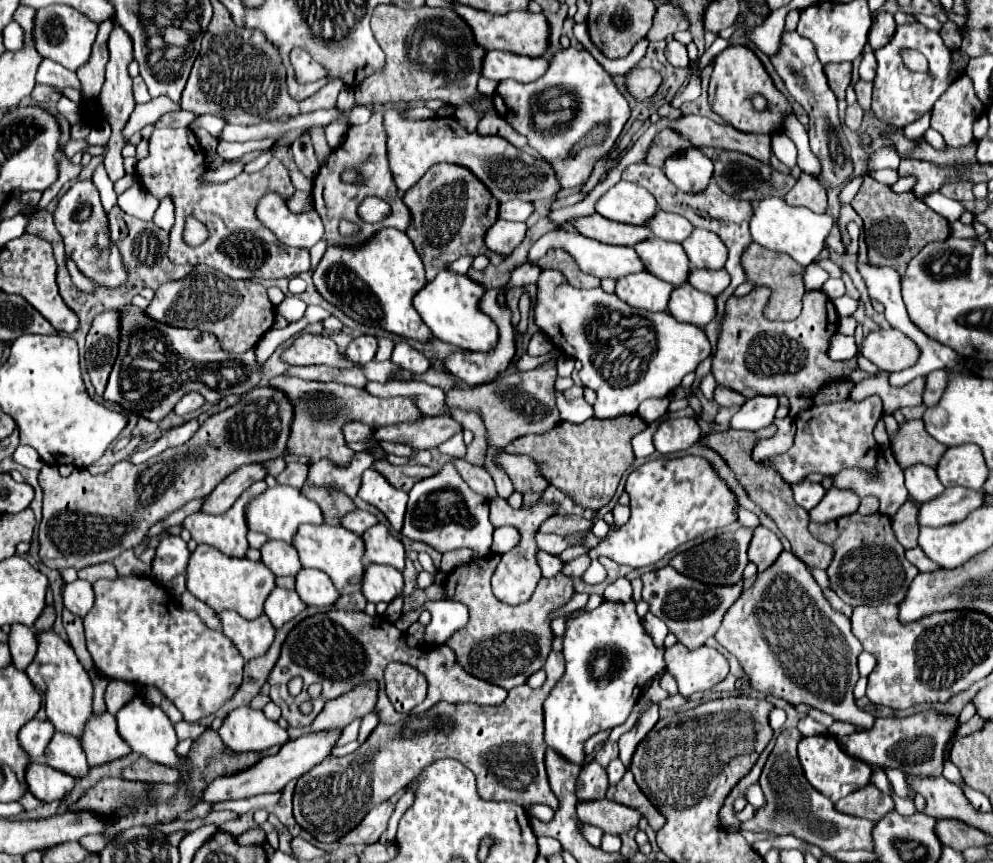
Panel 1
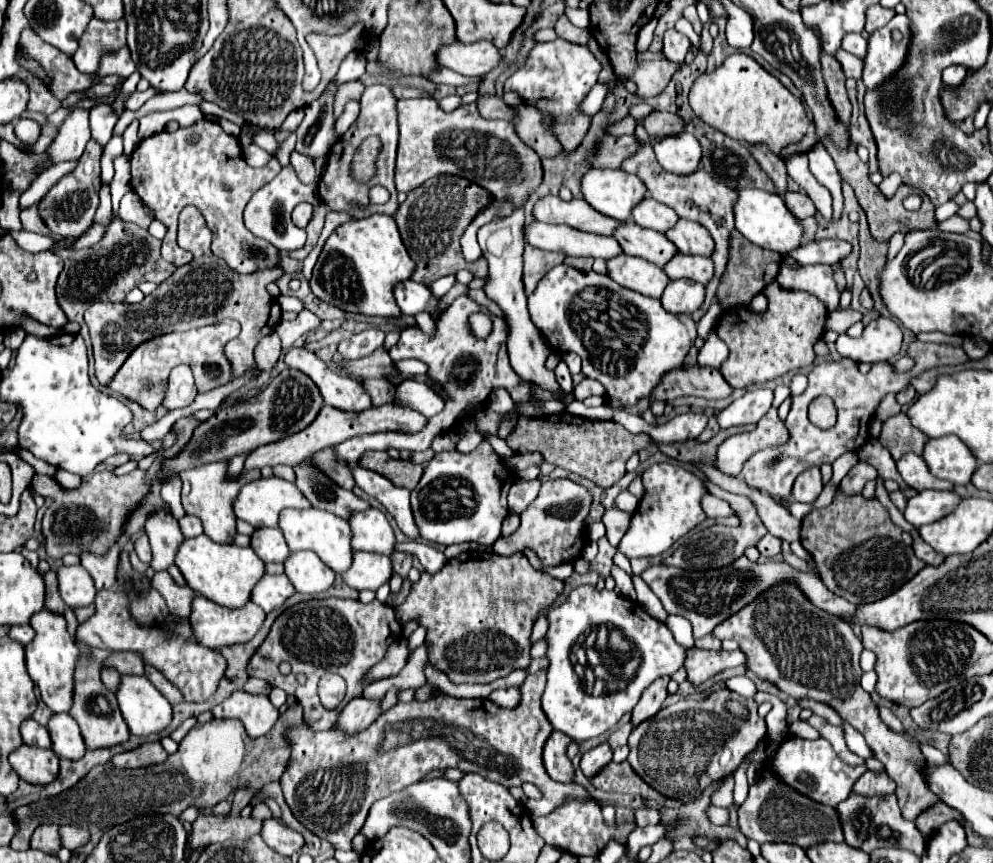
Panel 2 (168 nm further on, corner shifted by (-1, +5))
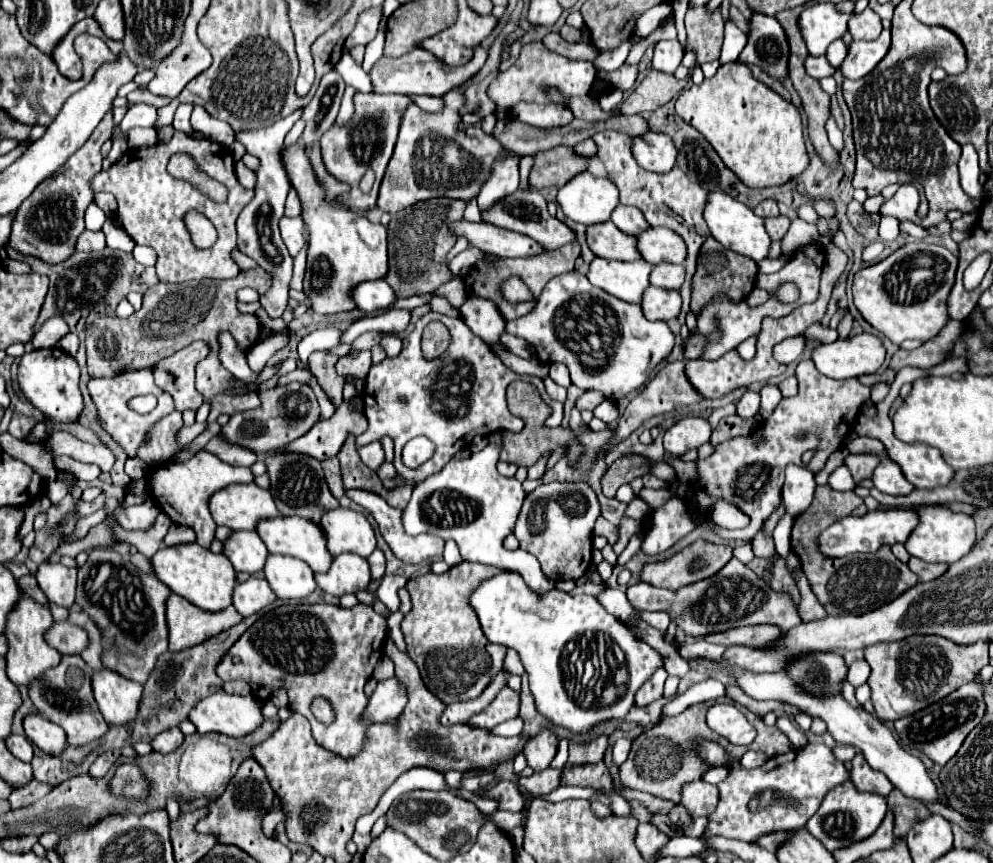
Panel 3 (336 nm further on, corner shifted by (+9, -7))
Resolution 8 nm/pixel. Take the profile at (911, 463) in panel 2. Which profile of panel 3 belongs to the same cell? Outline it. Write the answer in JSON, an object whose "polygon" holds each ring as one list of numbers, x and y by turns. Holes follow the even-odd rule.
{"polygon":[[882,459,878,463,876,471,872,473,872,483,878,491,888,495,908,495,912,491,912,485,908,483,908,479,904,479,900,467,890,459]]}

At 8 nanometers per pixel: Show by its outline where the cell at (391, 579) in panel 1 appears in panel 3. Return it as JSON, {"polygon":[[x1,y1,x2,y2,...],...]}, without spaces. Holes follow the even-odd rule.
{"polygon":[[338,555,332,559,332,567,326,573,314,573,314,579,324,593,342,597,368,587,370,567,360,555]]}

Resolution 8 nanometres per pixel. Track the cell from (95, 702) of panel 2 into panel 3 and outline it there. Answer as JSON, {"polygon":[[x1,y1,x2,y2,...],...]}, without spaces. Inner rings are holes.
{"polygon":[[62,655,62,661,56,667,50,667,48,671,44,671,44,675,40,675,40,679,34,679,28,685,28,695,36,705,38,713,60,725,66,733,68,743,74,747,86,745,102,737,108,729,92,695,90,673,90,667,84,663,80,655]]}

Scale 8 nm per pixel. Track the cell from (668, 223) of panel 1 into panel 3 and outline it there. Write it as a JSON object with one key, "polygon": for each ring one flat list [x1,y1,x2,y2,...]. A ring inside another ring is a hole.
{"polygon":[[618,205,612,215,610,215,610,221,620,229,624,231,626,235,640,235,640,231,648,229,650,225,646,223,642,211,638,207,628,207,628,205]]}

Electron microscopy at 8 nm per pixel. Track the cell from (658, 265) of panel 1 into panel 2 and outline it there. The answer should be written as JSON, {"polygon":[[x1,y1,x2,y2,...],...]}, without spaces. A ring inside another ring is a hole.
{"polygon":[[626,221,626,225,622,225,614,233,614,237,618,239,626,255,642,257,658,267,664,267,678,253,678,249,674,249,674,243,670,243,664,233,642,229,634,221]]}

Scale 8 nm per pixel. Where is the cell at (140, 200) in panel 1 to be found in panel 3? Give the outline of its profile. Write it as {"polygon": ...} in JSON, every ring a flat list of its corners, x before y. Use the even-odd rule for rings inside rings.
{"polygon":[[96,193,96,195,94,195,94,203,96,203,108,217,112,217,114,211,116,211,116,199,114,199,112,195,108,195,108,193]]}

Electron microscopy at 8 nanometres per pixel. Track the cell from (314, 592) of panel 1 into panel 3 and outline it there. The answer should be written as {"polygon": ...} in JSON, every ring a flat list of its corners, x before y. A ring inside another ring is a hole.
{"polygon":[[270,555,264,565,264,577,278,599,304,599,316,589,312,569,286,555]]}

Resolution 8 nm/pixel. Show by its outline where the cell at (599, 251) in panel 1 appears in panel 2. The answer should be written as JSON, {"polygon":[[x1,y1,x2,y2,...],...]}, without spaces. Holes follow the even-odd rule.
{"polygon":[[536,221,526,227,524,235,532,247,544,251,558,251,570,257,600,257,608,261,614,255,622,253,622,247,618,247,618,241,614,237,584,233,566,225,546,225]]}

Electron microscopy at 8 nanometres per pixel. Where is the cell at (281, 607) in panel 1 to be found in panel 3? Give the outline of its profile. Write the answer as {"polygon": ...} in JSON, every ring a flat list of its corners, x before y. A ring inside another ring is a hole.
{"polygon":[[248,577,244,583,238,583,232,593,232,605,240,615,252,615,276,599,274,591,268,587,268,581,262,577]]}

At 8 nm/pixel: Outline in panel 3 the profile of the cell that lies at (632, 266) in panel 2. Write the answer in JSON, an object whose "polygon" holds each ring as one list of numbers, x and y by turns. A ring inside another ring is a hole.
{"polygon":[[596,257,590,263,588,269,588,281,606,293,628,301,628,303,640,303,644,289,650,285,648,275,652,271,652,265,644,259,636,259,632,263,624,261,608,261]]}

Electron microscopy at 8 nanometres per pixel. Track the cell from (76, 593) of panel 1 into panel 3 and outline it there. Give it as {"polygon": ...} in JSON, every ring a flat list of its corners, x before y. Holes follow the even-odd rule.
{"polygon":[[60,561,52,563,40,563,38,565,38,573,36,573,38,585,44,591,44,595,48,597,48,601,62,605,62,607,70,607,74,603,74,591,76,591,76,569,64,567]]}

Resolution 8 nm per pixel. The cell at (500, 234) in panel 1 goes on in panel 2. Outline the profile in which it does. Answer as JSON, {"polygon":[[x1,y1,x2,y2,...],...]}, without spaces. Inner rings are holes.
{"polygon":[[522,206,514,210,512,215,506,215,502,219,492,219,486,223,486,227,478,229,478,243,482,247,482,253,488,261,488,283,484,287,486,295,498,303,498,307,506,315,506,323,510,327,508,333,508,353,510,353,510,365,516,371,520,379,532,381,538,387,550,391,556,395,556,399,562,399,564,409,574,401,572,391,562,391,562,387,556,381,554,371,546,369,544,361,552,353,552,347,546,345,546,339,542,339,542,333,536,329,536,325,530,321,528,309,526,309,526,293,522,287,522,251,526,241,524,239,525,208]]}

